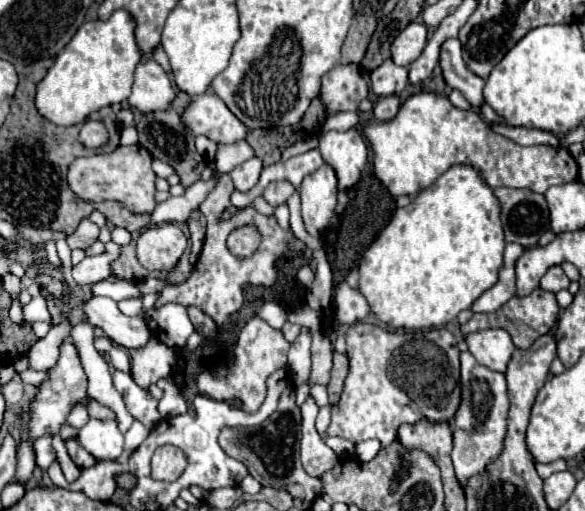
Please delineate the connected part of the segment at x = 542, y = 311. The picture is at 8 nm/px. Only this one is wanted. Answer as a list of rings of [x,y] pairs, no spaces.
[[[538,287],[528,297],[512,297],[504,307],[500,307],[494,313],[476,313],[476,315],[472,315],[472,319],[468,323],[460,325],[460,331],[466,337],[468,333],[482,331],[482,329],[504,329],[504,331],[508,331],[508,335],[512,337],[512,343],[518,349],[528,349],[538,337],[546,335],[556,325],[558,311],[560,311],[560,307],[556,303],[554,293],[544,291],[544,289]]]

